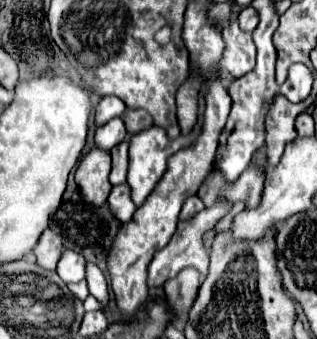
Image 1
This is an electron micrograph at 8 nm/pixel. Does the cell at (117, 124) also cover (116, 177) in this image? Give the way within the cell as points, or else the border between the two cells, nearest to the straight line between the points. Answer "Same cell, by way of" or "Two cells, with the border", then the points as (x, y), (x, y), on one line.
Two cells, with the border (109, 151), (112, 150), (114, 146), (120, 144), (120, 142), (123, 142), (125, 139), (129, 139)

